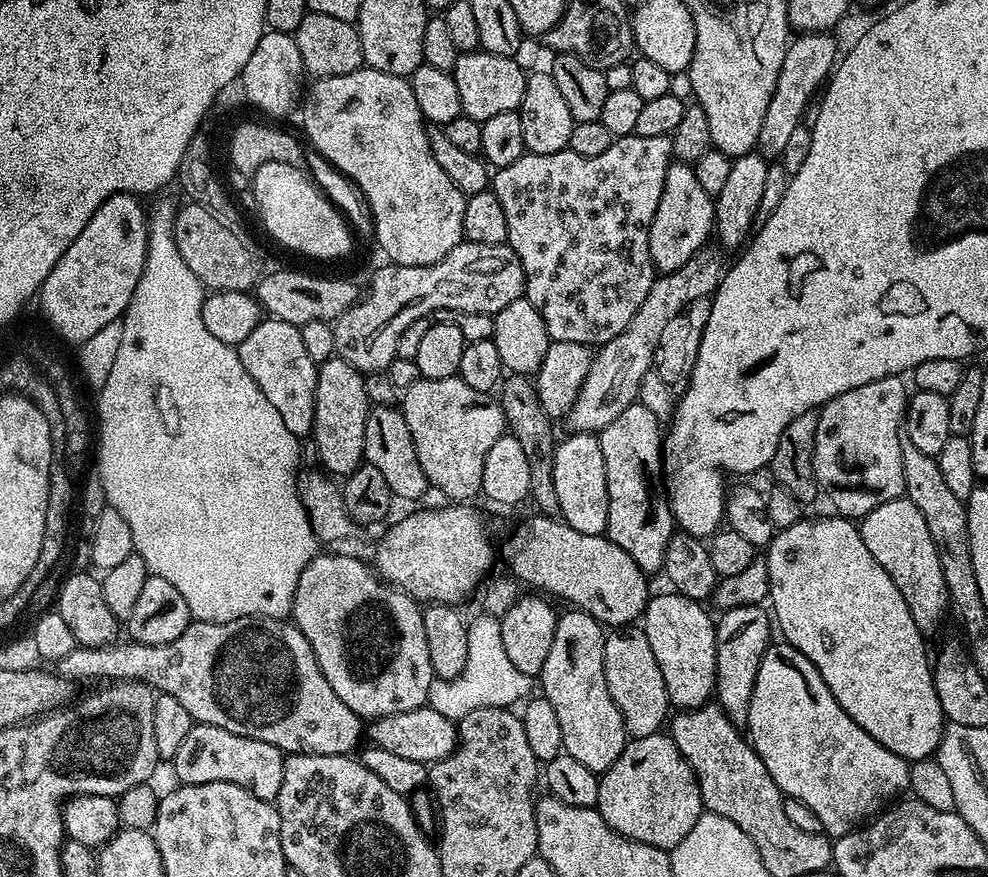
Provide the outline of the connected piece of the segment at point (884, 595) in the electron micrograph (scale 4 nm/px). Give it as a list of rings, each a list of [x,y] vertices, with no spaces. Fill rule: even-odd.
[[[835,515],[824,516],[821,520],[802,518],[798,522],[794,522],[794,526],[779,529],[775,533],[776,537],[769,542],[768,553],[766,553],[768,573],[770,574],[768,595],[770,605],[772,604],[770,612],[774,617],[775,627],[778,629],[779,635],[780,632],[784,635],[781,637],[787,643],[794,645],[799,652],[806,654],[806,658],[810,658],[810,662],[814,662],[818,674],[822,674],[822,682],[826,682],[826,686],[830,686],[830,694],[834,694],[838,706],[842,706],[842,710],[846,710],[846,714],[850,714],[850,718],[854,718],[854,722],[858,722],[858,726],[862,726],[862,730],[866,730],[866,734],[870,734],[870,738],[874,738],[874,742],[882,742],[882,746],[886,746],[886,750],[898,754],[903,760],[909,762],[929,759],[940,746],[946,721],[942,706],[938,702],[938,694],[934,690],[930,652],[928,656],[927,650],[924,649],[925,633],[920,632],[914,618],[910,618],[910,606],[906,606],[906,598],[902,598],[898,586],[894,586],[894,578],[890,578],[890,574],[886,574],[886,570],[882,570],[882,566],[878,566],[874,554],[870,554],[870,550],[866,550],[866,542],[862,542],[859,527],[843,515]]]

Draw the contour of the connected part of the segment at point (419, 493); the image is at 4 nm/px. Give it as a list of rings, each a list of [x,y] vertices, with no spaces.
[[[372,404],[369,407],[364,435],[364,460],[382,473],[382,479],[386,486],[390,486],[397,501],[420,500],[430,492],[422,462],[418,462],[418,454],[414,450],[414,438],[410,438],[410,426],[406,426],[406,418],[399,407],[390,404]]]

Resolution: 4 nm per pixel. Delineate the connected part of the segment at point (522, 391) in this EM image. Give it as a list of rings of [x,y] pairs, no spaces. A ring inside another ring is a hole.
[[[509,373],[501,381],[498,403],[503,410],[509,433],[521,443],[522,450],[525,451],[525,457],[529,462],[529,501],[537,507],[539,515],[559,519],[561,506],[558,503],[553,480],[553,454],[556,437],[554,438],[551,417],[545,413],[537,397],[533,379],[529,376]]]

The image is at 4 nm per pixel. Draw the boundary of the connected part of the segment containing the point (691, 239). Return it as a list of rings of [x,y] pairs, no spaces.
[[[673,162],[664,179],[662,198],[658,198],[658,210],[648,231],[650,258],[657,273],[673,272],[678,270],[678,266],[686,266],[686,262],[694,258],[696,251],[709,243],[715,223],[714,197],[702,190],[695,167],[683,162]]]

